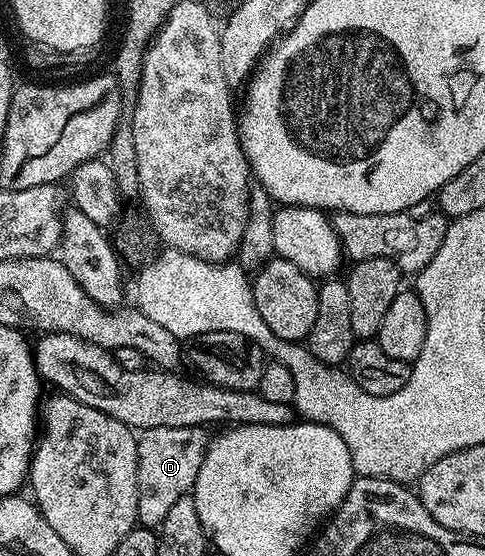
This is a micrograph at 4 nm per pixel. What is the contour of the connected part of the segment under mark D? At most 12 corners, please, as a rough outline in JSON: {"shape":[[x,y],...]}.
{"shape":[[204,427],[140,433],[137,519],[156,529],[190,495]]}

